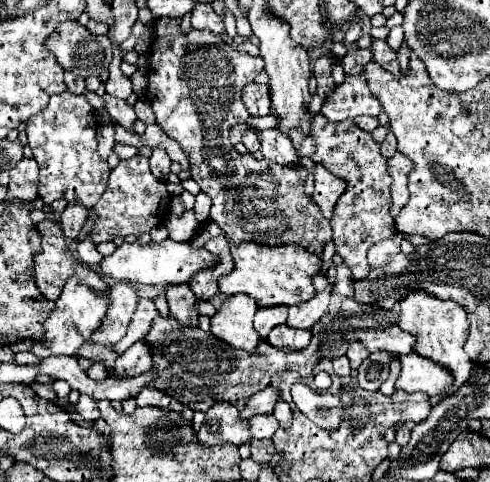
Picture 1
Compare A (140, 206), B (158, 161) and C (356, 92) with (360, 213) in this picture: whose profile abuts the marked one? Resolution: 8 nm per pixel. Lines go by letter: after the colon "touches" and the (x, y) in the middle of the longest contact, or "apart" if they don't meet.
A: apart
B: apart
C: touches (333, 120)

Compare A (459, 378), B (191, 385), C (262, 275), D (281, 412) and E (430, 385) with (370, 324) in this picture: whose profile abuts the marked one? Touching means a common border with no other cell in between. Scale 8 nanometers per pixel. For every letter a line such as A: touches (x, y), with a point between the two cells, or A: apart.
A: touches (408, 332)
B: touches (324, 324)
C: apart
D: apart
E: touches (404, 355)

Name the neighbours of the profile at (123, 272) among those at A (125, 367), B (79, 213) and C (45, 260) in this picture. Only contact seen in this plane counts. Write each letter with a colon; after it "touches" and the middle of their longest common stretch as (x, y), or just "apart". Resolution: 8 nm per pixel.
A: apart
B: apart
C: touches (101, 274)

